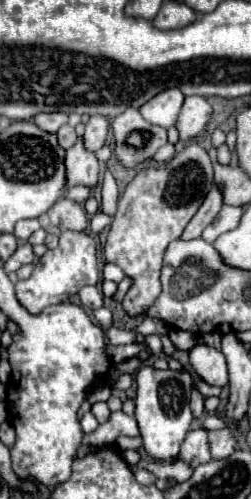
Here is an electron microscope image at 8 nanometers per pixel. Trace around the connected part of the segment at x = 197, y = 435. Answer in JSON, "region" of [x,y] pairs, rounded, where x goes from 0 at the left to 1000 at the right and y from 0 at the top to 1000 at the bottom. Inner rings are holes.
{"region":[[[793,858],[793,862],[761,862],[729,890],[721,890],[721,906],[705,910],[697,922],[737,922],[737,930],[753,930],[761,938],[785,938],[793,930],[817,930],[841,922],[841,906],[825,894],[825,862]]]}

